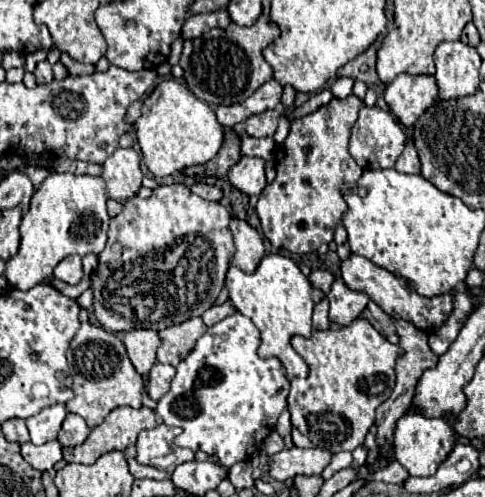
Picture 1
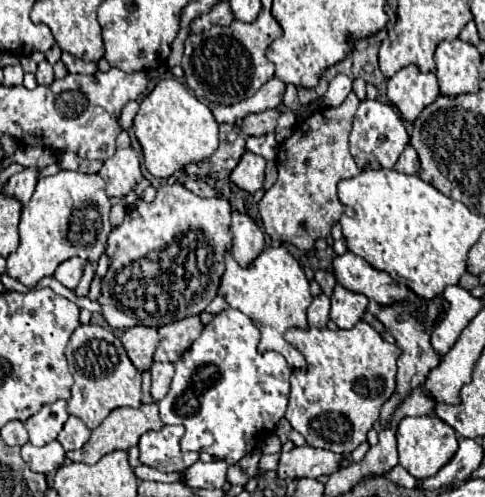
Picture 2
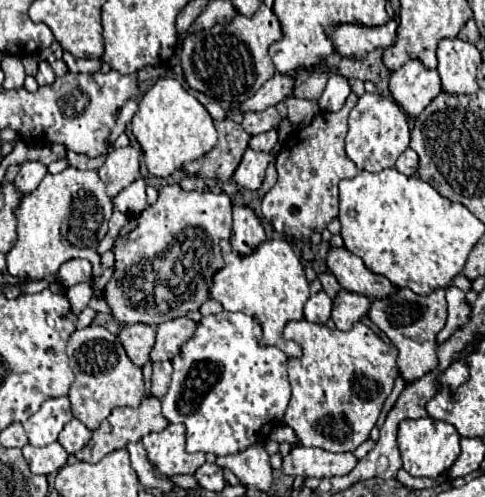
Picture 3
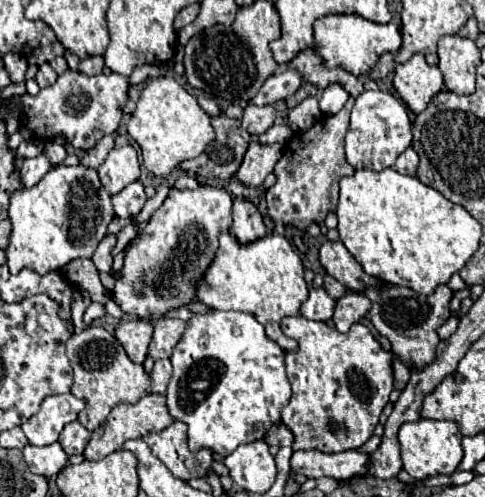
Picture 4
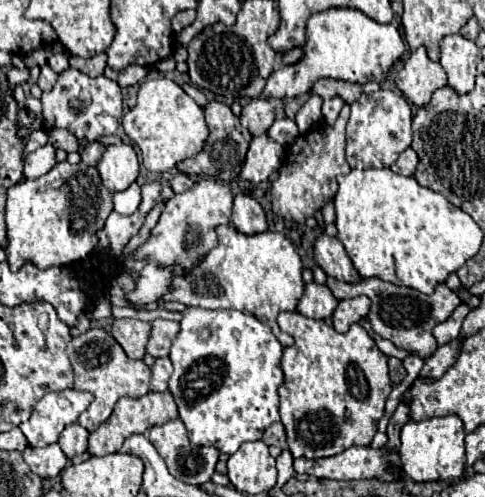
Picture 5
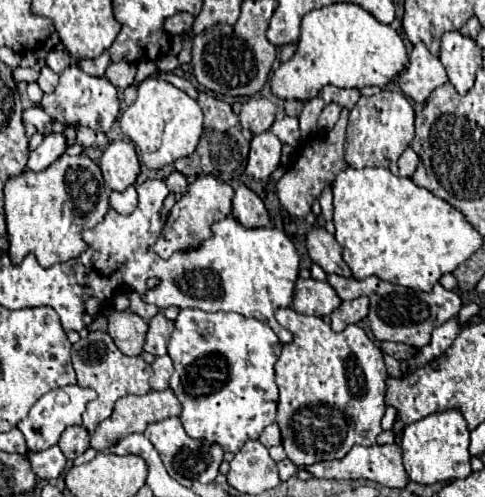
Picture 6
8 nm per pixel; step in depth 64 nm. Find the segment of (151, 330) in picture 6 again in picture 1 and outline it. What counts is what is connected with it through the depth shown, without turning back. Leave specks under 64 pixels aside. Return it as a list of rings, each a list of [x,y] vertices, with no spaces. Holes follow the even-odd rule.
[[[190,318],[182,324],[174,324],[170,328],[160,330],[160,348],[158,348],[158,362],[176,366],[188,352],[192,352],[196,340],[206,332],[206,324],[202,318]]]

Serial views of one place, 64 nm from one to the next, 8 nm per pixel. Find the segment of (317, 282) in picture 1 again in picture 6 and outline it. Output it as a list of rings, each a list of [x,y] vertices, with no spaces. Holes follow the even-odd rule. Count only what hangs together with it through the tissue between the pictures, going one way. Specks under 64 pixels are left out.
[[[328,274],[330,286],[340,294],[342,300],[346,298],[358,298],[358,296],[368,296],[370,298],[370,312],[368,312],[368,322],[370,330],[376,340],[392,340],[392,342],[404,342],[408,346],[422,348],[430,342],[430,336],[434,328],[442,326],[444,322],[452,320],[460,308],[462,300],[456,292],[444,290],[440,284],[434,284],[432,292],[416,292],[398,284],[384,282],[376,276],[364,278],[364,280],[354,280],[354,278],[344,278],[338,274]]]

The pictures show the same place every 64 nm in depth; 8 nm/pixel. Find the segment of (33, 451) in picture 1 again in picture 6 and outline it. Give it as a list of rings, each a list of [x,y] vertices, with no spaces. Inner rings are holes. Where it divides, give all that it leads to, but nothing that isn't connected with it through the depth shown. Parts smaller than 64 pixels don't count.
[[[50,446],[48,450],[28,454],[28,460],[32,464],[34,474],[40,480],[54,480],[54,478],[58,478],[62,474],[66,462],[68,462],[58,446]]]

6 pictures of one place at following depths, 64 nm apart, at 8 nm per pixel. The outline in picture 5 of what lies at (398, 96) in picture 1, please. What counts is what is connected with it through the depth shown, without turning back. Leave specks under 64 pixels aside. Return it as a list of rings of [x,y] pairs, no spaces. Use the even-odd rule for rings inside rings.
[[[426,48],[414,50],[396,74],[396,86],[414,106],[426,106],[434,90],[446,84],[446,72],[440,62],[428,60]]]

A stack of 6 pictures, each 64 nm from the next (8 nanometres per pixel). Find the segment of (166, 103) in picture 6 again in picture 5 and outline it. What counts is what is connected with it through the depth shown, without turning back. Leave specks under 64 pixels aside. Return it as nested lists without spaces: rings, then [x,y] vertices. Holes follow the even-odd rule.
[[[148,78],[140,84],[138,102],[128,114],[124,114],[122,126],[128,138],[138,144],[142,164],[152,172],[164,172],[176,162],[198,154],[208,136],[202,108],[168,78]]]

